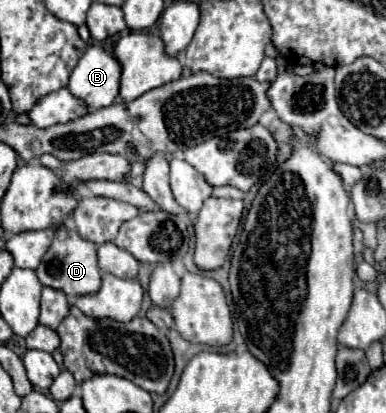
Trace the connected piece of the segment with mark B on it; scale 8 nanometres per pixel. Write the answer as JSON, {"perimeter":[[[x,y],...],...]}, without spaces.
{"perimeter":[[[91,43],[69,79],[69,91],[87,101],[91,109],[109,107],[119,95],[121,65],[111,47]]]}

